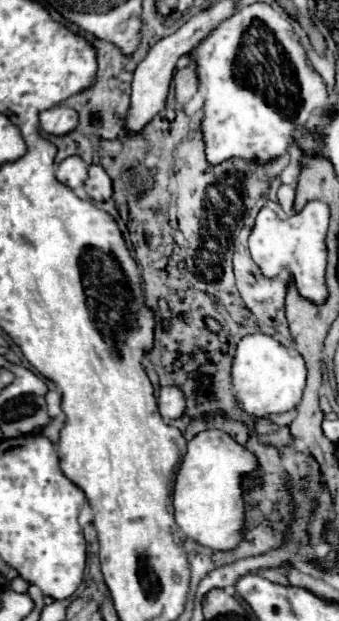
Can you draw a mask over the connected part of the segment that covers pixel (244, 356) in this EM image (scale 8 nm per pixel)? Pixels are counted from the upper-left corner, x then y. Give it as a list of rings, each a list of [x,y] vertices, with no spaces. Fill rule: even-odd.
[[[248,335],[236,347],[232,361],[232,391],[236,401],[240,401],[240,409],[254,419],[296,409],[302,399],[306,378],[307,368],[300,353],[294,347],[280,345],[270,335]]]

